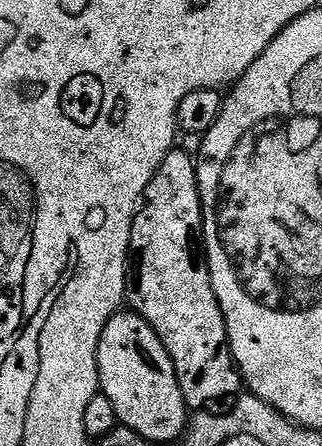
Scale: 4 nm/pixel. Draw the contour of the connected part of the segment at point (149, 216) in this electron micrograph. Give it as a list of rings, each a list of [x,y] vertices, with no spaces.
[[[181,149],[170,151],[164,157],[164,165],[156,169],[144,199],[130,234],[132,290],[128,303],[152,325],[172,357],[187,406],[202,409],[209,401],[237,396],[244,384],[230,352],[224,313],[216,301],[210,267],[206,264],[195,156]]]

